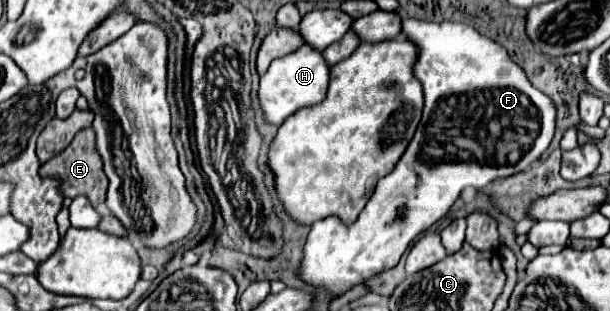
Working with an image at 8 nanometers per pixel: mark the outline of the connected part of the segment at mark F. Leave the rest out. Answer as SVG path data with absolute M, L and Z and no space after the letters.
M401 17L401 23L403 35L419 47L413 75L421 81L425 93L423 117L397 167L377 183L373 195L353 225L347 227L337 217L327 217L313 223L303 247L303 259L297 277L305 285L323 289L329 295L343 295L365 279L393 269L407 245L419 233L439 221L465 187L475 187L481 191L489 181L497 177L509 177L525 169L541 157L553 139L553 101L529 83L523 69L509 59L507 51L499 43L487 39L465 23L431 23L413 17Z

